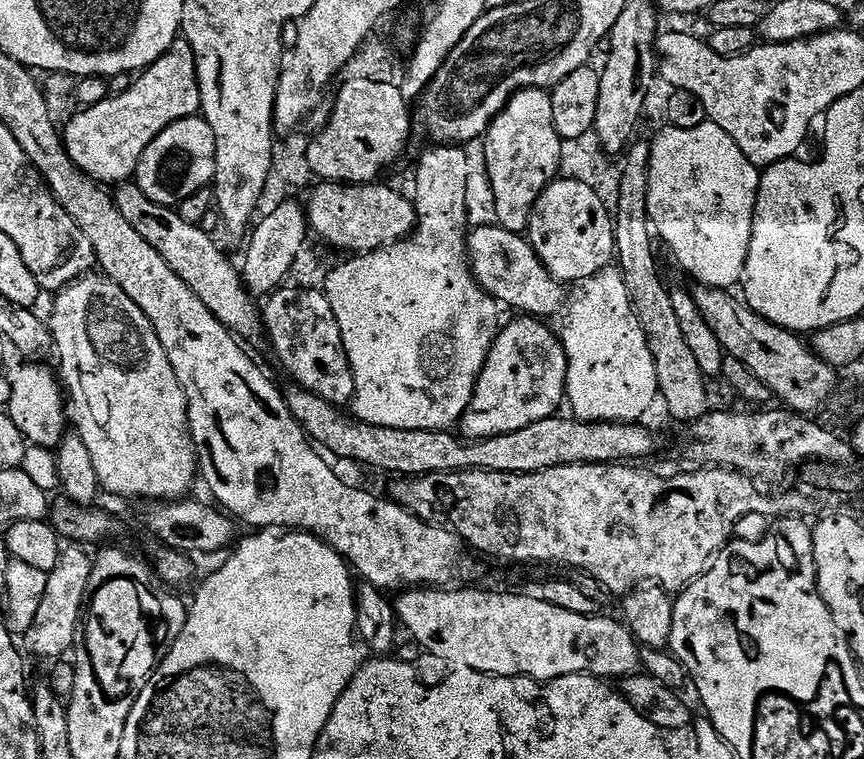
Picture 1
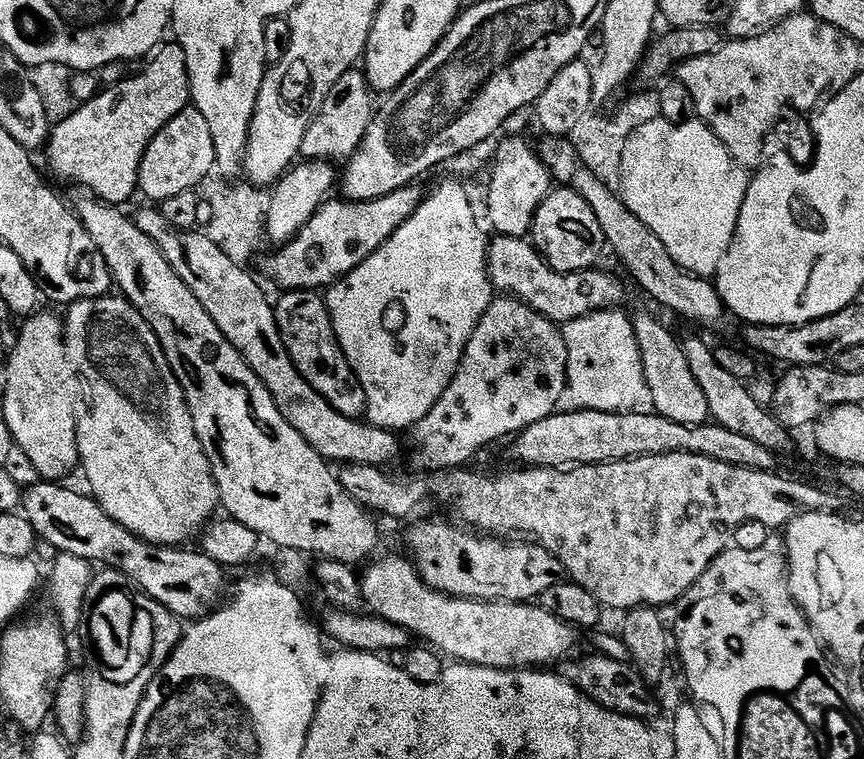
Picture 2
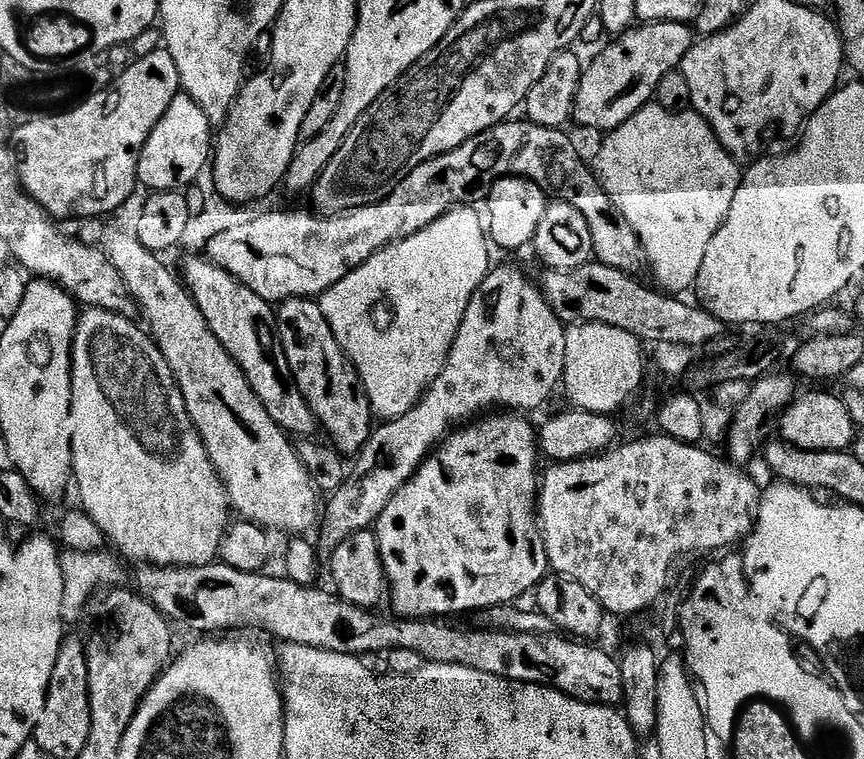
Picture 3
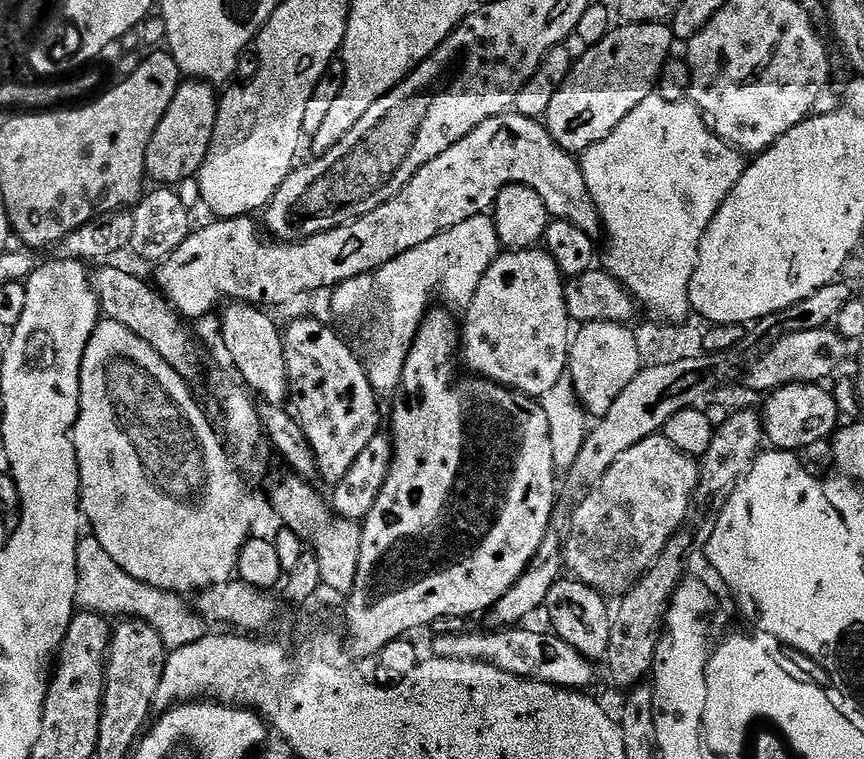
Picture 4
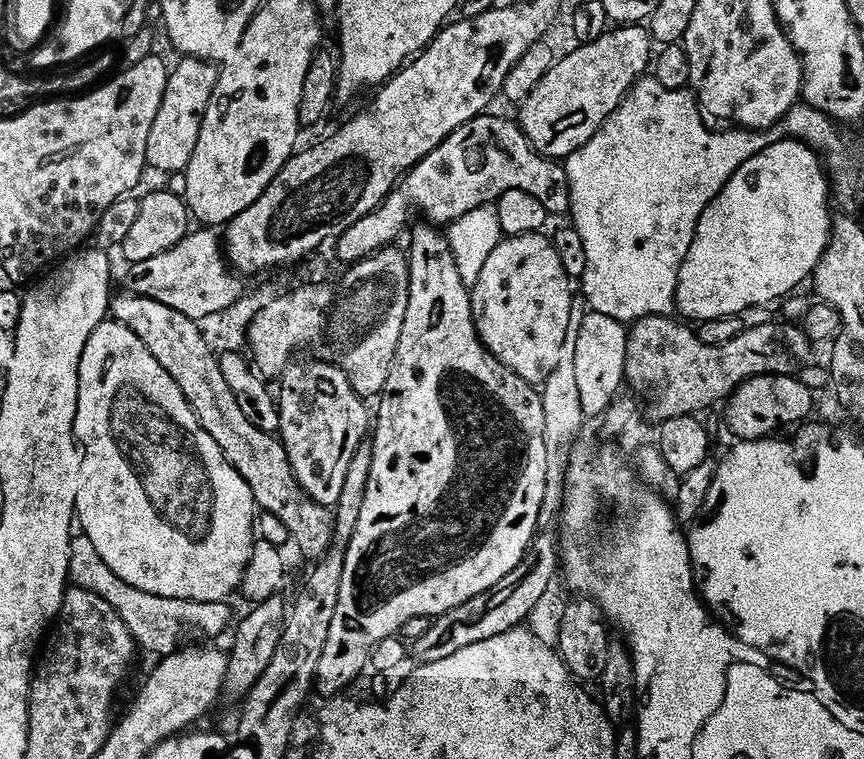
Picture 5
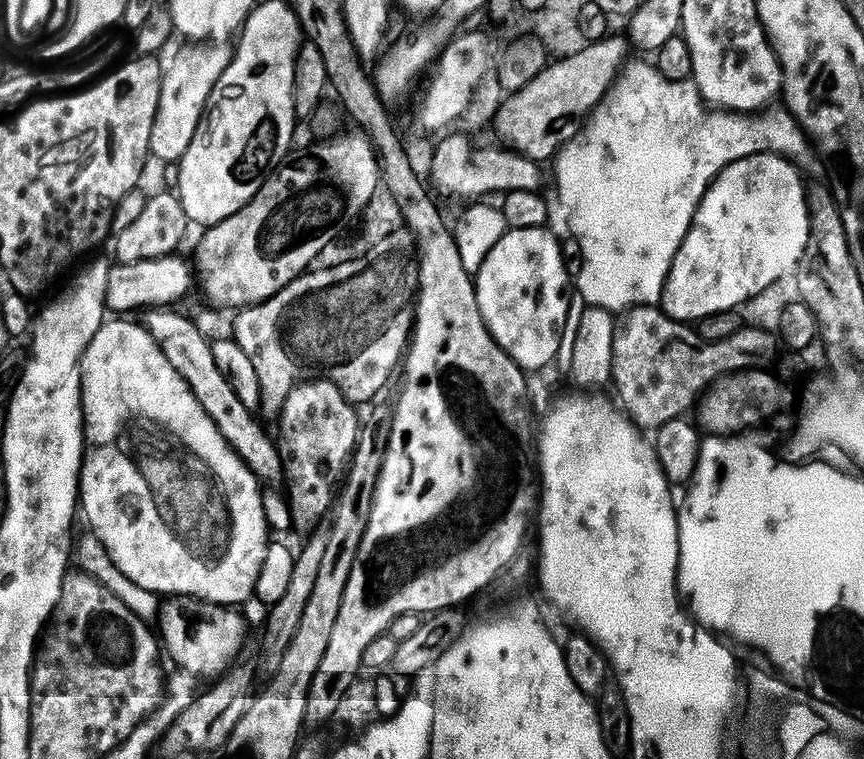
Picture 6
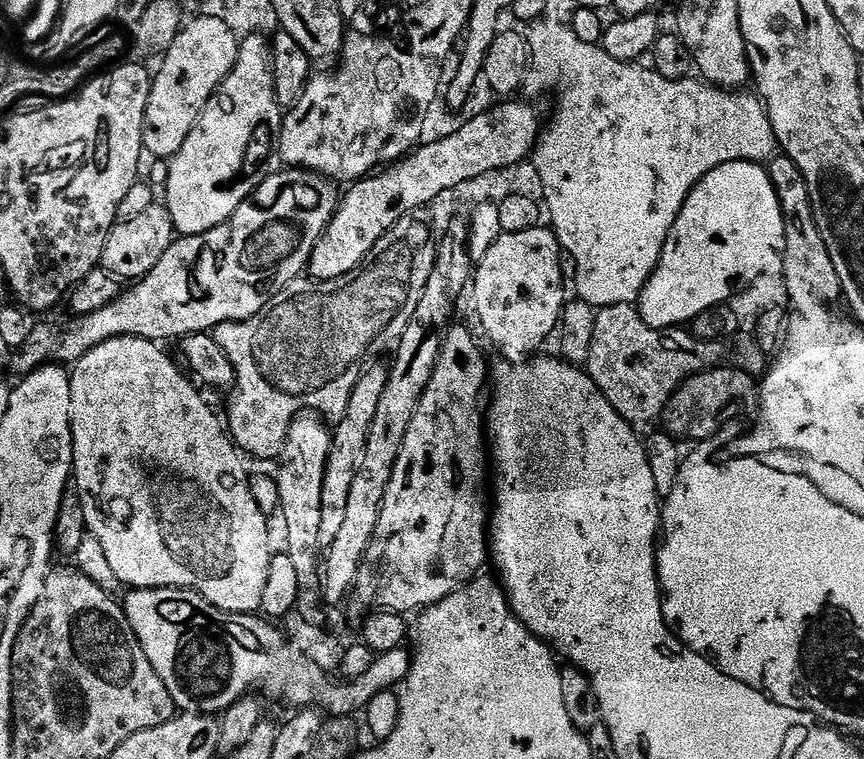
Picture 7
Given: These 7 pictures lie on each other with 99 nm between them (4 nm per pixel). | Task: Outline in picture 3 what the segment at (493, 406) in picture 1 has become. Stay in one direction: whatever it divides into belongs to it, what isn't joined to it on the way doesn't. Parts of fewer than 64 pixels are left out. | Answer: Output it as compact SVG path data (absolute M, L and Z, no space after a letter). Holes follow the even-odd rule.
M496 268L489 271L488 276L480 283L474 294L466 314L462 318L459 330L448 352L448 360L444 363L442 374L428 387L427 392L406 414L396 420L385 420L373 431L370 441L374 449L376 464L370 469L372 477L359 481L359 496L356 510L348 510L348 502L344 498L330 496L324 506L322 519L318 528L318 540L315 541L318 560L321 565L329 565L338 546L351 535L371 529L380 519L382 510L390 502L390 498L402 485L415 476L425 460L437 451L444 443L453 426L463 425L471 421L477 414L483 413L491 404L501 404L504 410L524 410L520 408L540 408L552 396L555 388L561 387L564 378L564 359L566 358L565 325L554 314L548 305L543 291L528 276L523 276L516 268Z

